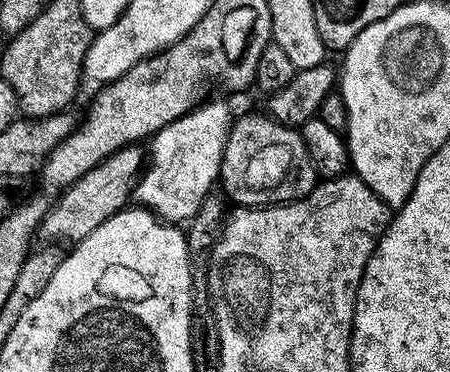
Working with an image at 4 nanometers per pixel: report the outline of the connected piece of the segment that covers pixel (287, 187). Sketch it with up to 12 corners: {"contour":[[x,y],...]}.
{"contour":[[230,123],[219,184],[234,205],[304,198],[318,183],[298,129]]}

